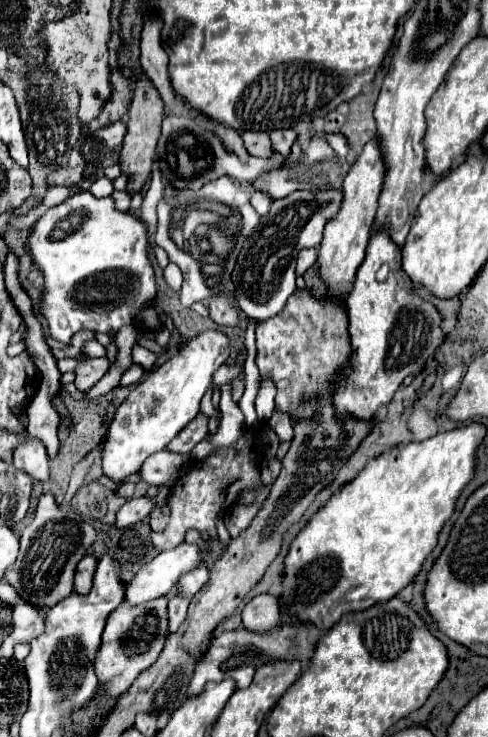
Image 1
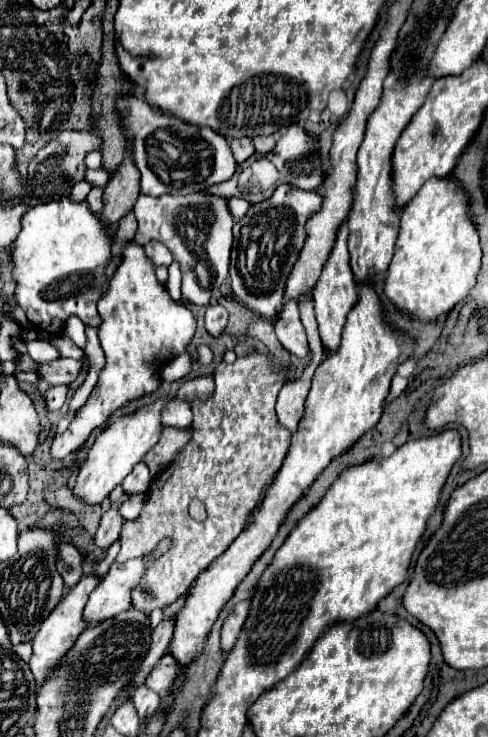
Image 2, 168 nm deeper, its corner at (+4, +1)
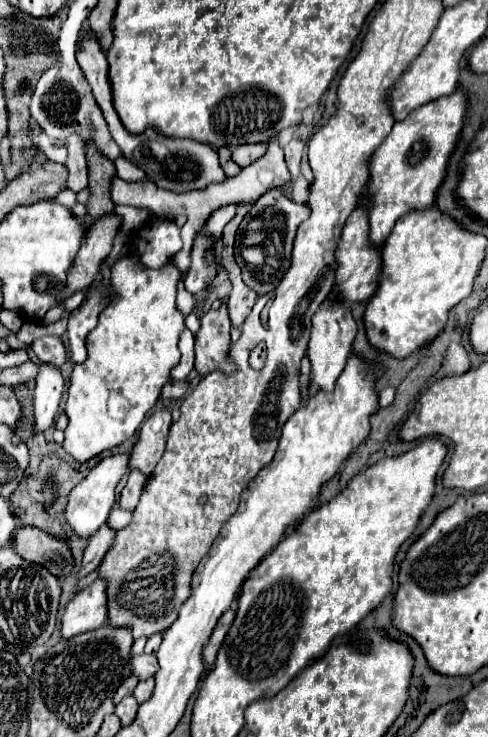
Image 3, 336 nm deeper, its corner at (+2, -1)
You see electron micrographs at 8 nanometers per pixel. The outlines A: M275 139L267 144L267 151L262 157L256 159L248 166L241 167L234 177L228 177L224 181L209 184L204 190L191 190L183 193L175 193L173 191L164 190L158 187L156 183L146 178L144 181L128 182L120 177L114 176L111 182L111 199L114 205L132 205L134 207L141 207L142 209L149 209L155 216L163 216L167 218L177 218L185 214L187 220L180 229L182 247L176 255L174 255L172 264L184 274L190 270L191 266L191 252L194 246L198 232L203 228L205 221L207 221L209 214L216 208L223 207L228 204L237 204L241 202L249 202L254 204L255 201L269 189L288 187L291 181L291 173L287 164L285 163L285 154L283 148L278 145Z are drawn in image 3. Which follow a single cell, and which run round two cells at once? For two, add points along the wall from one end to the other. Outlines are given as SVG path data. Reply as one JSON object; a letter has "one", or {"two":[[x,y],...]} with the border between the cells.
{"A":"one"}

